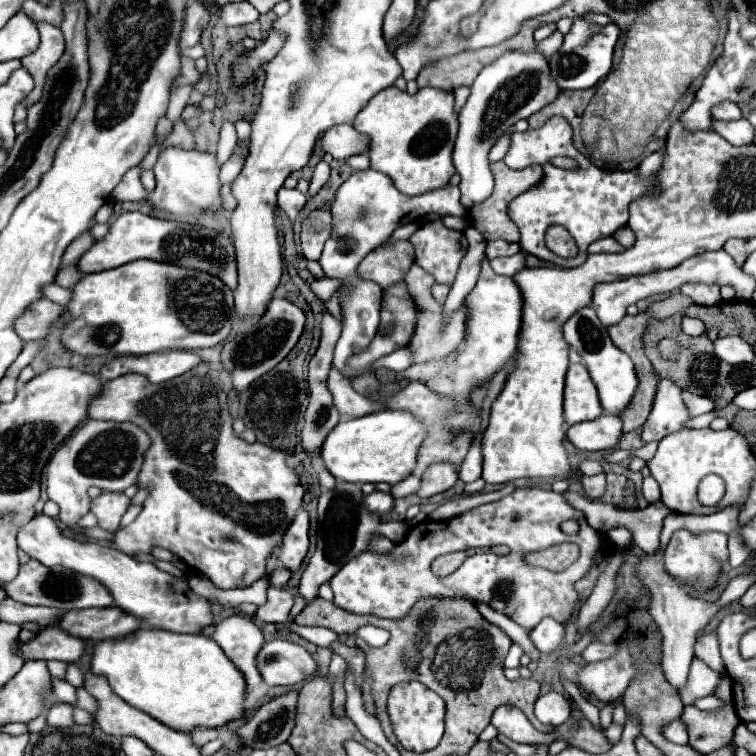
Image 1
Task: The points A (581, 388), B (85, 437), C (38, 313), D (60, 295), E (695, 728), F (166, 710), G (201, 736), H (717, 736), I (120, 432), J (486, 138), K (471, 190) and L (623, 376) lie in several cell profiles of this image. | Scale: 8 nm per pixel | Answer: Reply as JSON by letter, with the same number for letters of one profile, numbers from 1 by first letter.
{"A":1,"B":2,"C":3,"D":4,"E":5,"F":6,"G":7,"H":5,"I":2,"J":8,"K":8,"L":9}

